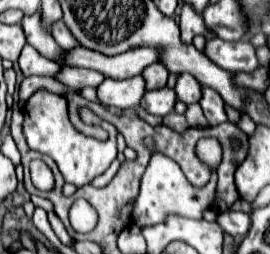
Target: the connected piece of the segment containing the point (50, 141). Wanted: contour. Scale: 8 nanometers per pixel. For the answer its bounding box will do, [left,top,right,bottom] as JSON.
[23,88,117,188]

